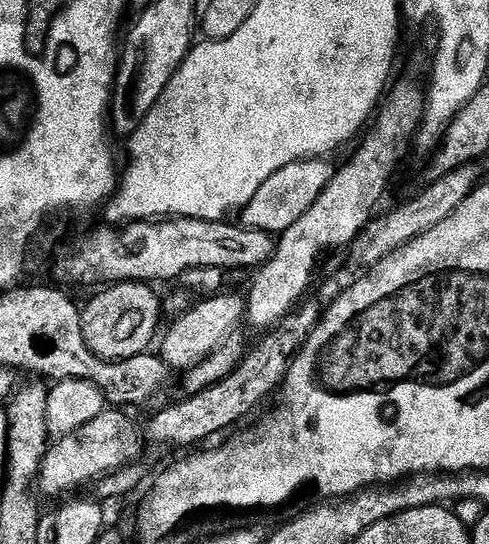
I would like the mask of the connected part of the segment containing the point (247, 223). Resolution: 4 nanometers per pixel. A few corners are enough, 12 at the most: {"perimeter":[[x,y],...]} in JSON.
{"perimeter":[[325,159],[271,175],[240,210],[245,228],[280,235],[331,183]]}

